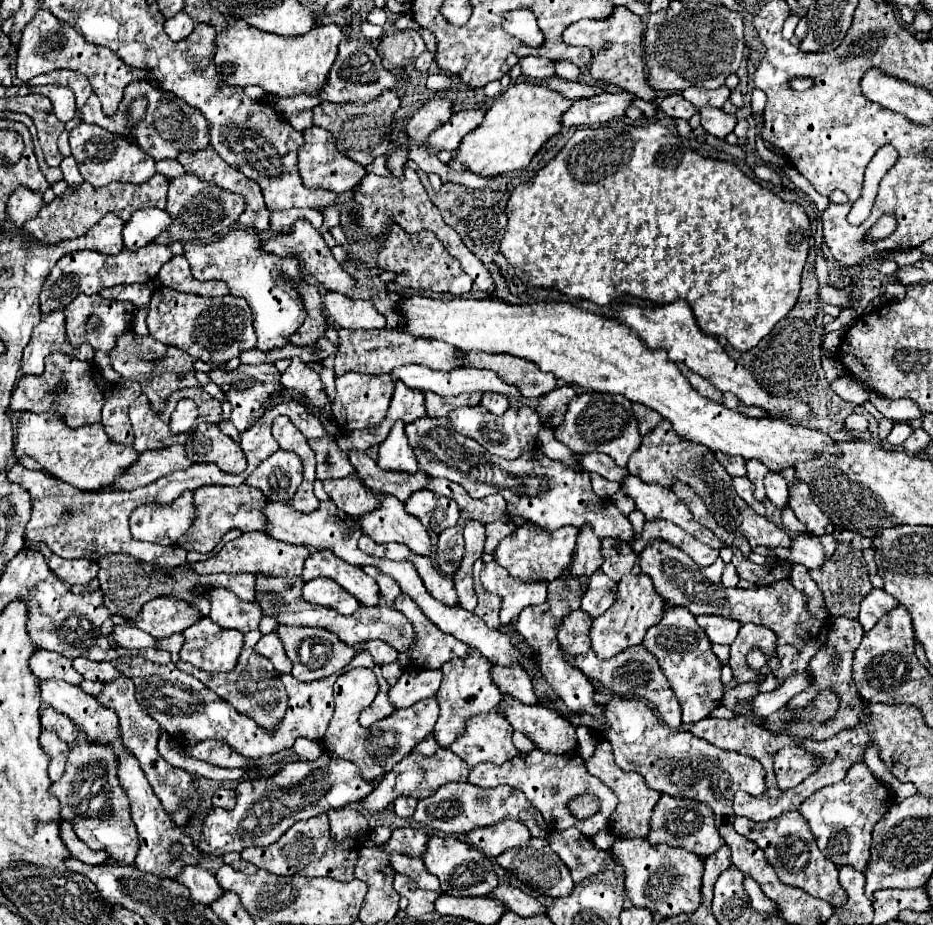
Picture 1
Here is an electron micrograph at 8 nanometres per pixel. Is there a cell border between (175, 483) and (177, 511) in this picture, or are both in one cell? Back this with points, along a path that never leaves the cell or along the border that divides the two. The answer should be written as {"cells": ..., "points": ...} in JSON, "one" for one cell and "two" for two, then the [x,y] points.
{"cells":"two","points":[[176,546],[162,546],[135,539],[130,532],[129,517],[141,505],[171,505],[171,502],[175,501],[186,490],[194,492]]}

